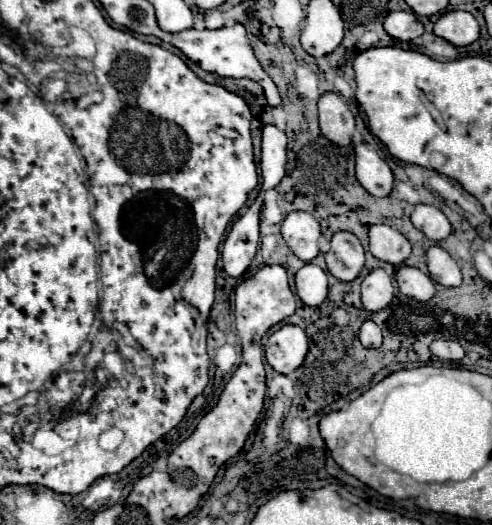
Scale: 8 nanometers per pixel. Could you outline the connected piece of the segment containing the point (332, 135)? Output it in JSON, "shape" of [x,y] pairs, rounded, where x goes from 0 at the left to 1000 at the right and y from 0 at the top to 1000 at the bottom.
{"shape":[[[659,177],[646,189],[650,250],[683,276],[711,276],[720,253],[720,219],[683,177]]]}

